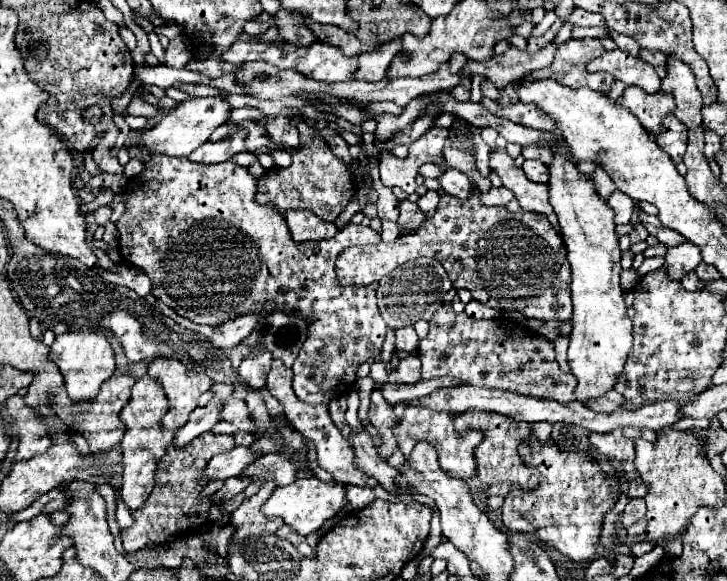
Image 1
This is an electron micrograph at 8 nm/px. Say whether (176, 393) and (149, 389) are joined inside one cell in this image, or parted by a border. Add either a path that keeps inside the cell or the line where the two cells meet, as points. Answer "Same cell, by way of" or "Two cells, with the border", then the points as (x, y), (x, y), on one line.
Two cells, with the border (147, 374), (152, 378), (155, 377), (156, 380), (163, 384), (163, 389), (170, 405), (170, 409), (163, 417), (162, 428), (168, 432), (176, 432)

